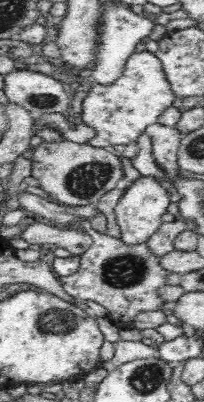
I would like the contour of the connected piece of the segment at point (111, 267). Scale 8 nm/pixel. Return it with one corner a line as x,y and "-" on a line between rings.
89,221
79,223
91,236
92,244
80,255
79,269
71,275
57,278
63,291
75,299
95,301
107,308
108,317
118,327
133,326
133,319
141,311
155,311
163,300
157,289
165,285
168,271
160,264
159,256
151,254
146,243
127,246
121,238
99,234
91,228

